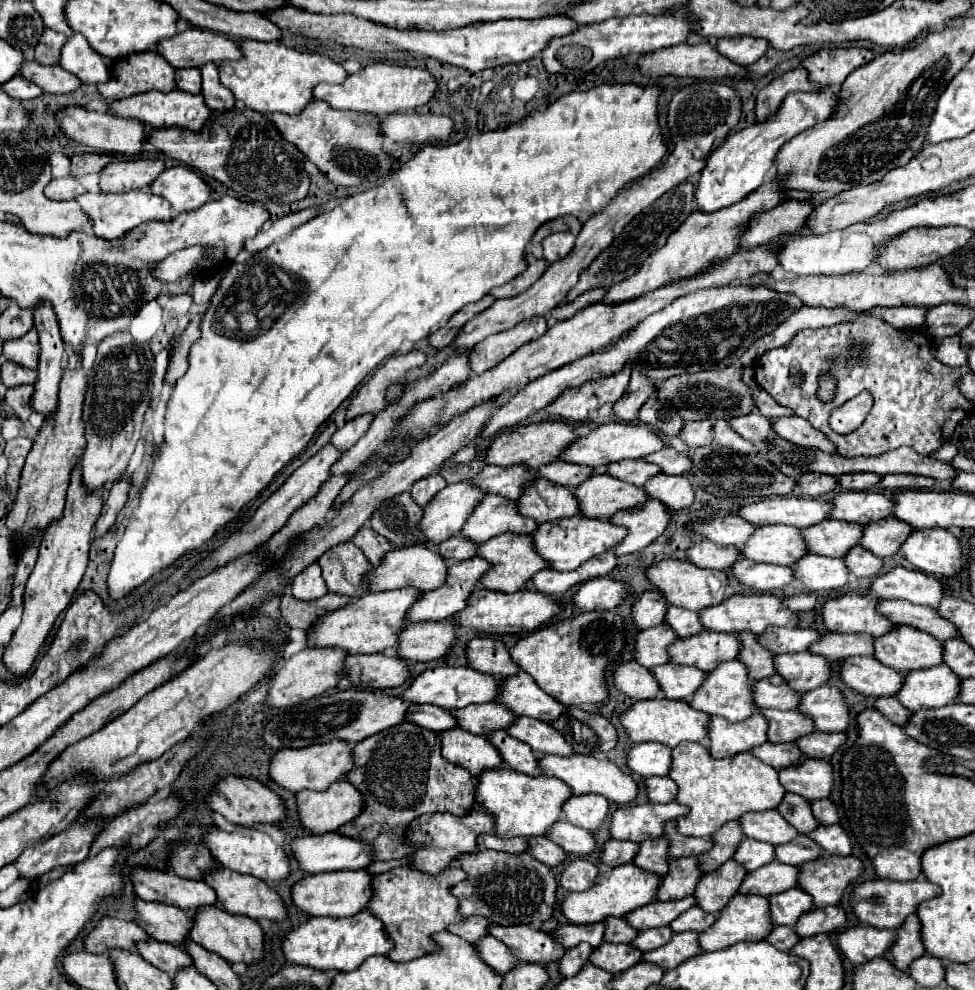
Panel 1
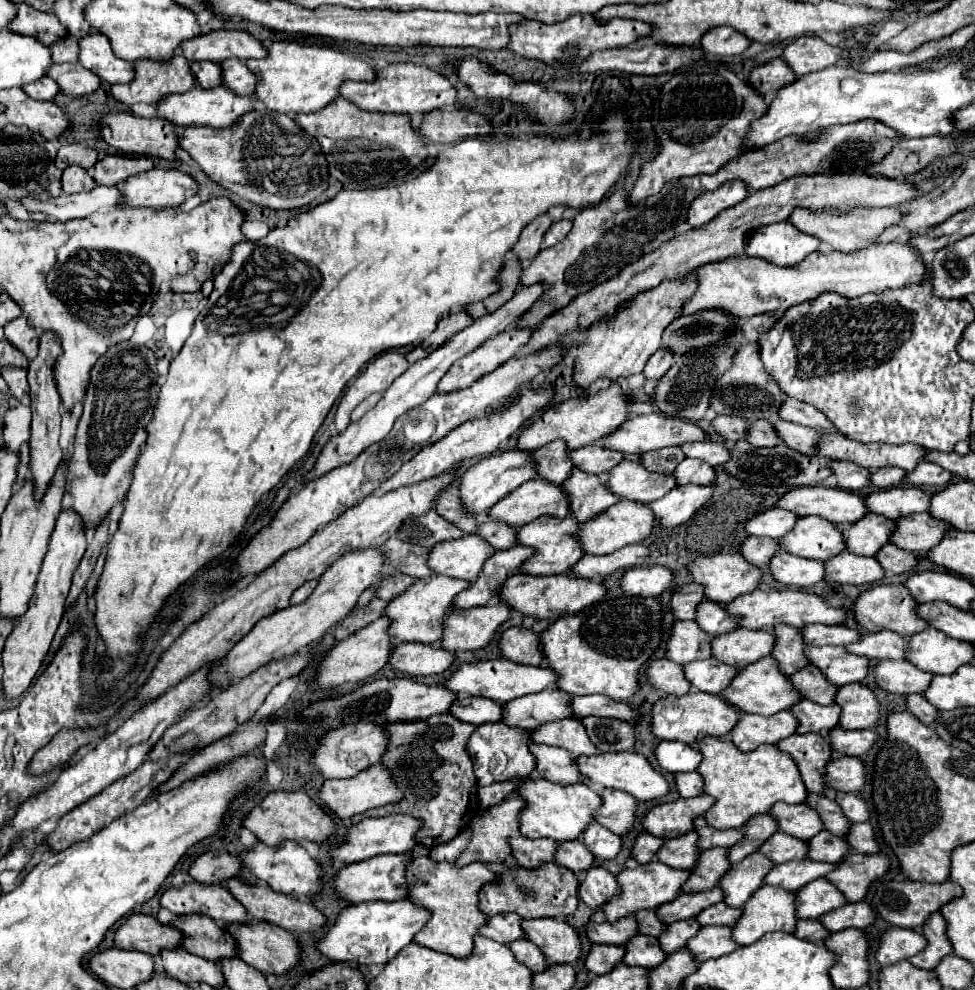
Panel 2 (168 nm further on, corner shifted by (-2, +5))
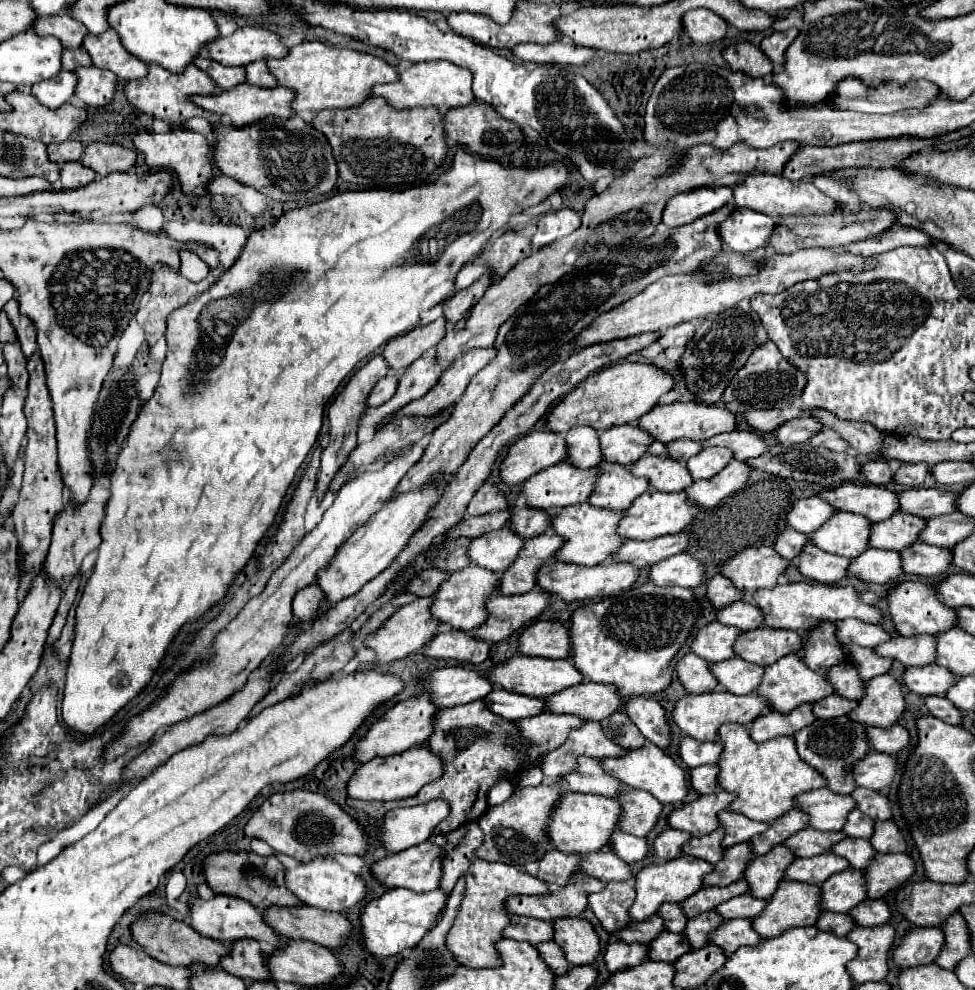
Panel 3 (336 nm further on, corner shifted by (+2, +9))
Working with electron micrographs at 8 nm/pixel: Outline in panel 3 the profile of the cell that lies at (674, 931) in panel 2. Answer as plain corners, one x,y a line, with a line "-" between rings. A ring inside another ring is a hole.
709,911
707,915
699,915
695,919
689,919
687,923
687,939
691,939
693,949
705,947
709,945
709,935
715,931
715,927
719,927
719,923
723,923
725,919
717,913
717,911

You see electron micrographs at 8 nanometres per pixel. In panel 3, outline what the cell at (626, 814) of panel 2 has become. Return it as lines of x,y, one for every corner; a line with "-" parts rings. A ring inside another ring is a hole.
633,791
631,795
623,795
623,799
617,799
623,803
623,827
621,831
631,833
635,837
647,837
647,833
657,825
657,819
663,811
663,805
647,791

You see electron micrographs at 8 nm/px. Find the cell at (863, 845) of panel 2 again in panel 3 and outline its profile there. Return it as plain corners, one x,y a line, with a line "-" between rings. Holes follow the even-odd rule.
883,821
875,825
875,835
869,839
875,851
879,853
895,853
895,851
905,851
907,841
893,821

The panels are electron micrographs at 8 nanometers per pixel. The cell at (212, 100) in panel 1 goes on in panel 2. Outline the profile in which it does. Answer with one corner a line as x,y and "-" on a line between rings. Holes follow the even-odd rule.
225,59
219,63
221,67
221,83
231,89
235,95
253,95
255,89
255,75
247,71
245,63
239,59

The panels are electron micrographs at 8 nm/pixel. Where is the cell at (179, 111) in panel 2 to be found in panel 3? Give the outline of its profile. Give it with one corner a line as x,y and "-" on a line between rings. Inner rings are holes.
243,85
243,87
233,87
231,91
223,91
219,95
211,97
199,97
195,103
199,103
205,111
219,113
223,121
231,125
249,125
255,121
261,121
265,117
277,117
277,119
289,119
293,115
291,101
295,99
295,91
287,87
273,87
273,89
263,89
263,87
253,87
253,85

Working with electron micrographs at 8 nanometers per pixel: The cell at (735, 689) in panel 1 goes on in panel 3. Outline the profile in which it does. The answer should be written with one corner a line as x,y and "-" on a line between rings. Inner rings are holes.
787,655
783,659
779,659
779,663
773,663
771,667
765,667
763,683
761,683
757,693
769,699
771,709
789,713
789,711
793,711
795,707
799,707
803,703
815,703
815,701
821,701
821,699
833,695
835,689
827,681
827,675
823,671
809,669
803,663
803,659
799,659
799,655

